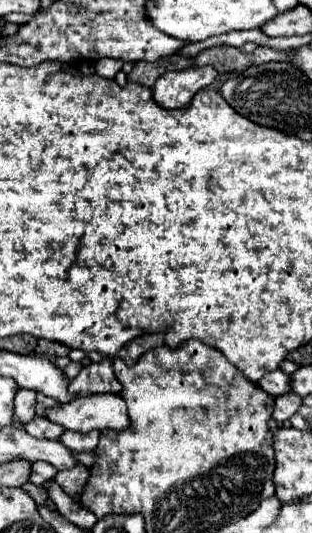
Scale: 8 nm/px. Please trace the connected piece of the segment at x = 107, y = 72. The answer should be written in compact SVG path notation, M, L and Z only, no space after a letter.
M103 58L103 60L99 60L99 62L95 64L95 70L97 70L97 74L103 76L103 78L115 78L117 72L121 70L121 66L123 66L123 62L119 62L119 60L115 60L115 58Z

